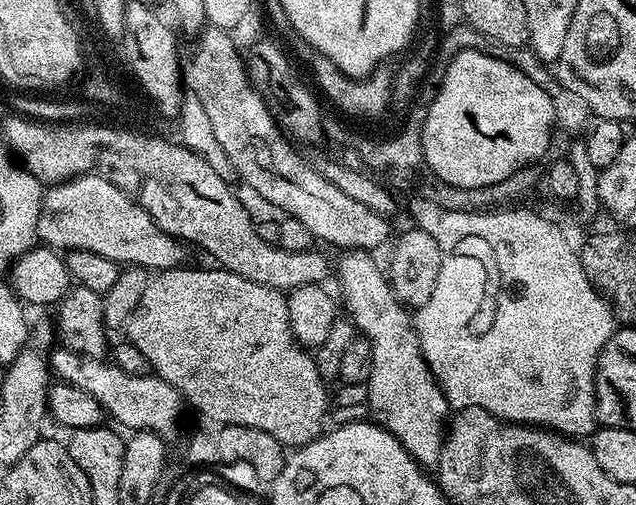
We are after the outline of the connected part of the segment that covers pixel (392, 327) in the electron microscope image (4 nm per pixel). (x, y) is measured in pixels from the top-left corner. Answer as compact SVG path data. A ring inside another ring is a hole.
M353 249L339 254L340 262L335 262L334 277L340 280L339 300L343 312L356 326L359 336L365 337L372 343L372 366L368 380L368 399L366 409L369 409L371 420L390 431L406 447L406 451L421 467L435 467L440 461L440 452L444 446L446 422L450 417L450 406L436 382L436 376L430 371L420 354L420 340L416 334L414 317L411 312L394 295L391 285L383 268L376 266L375 256L365 250Z

